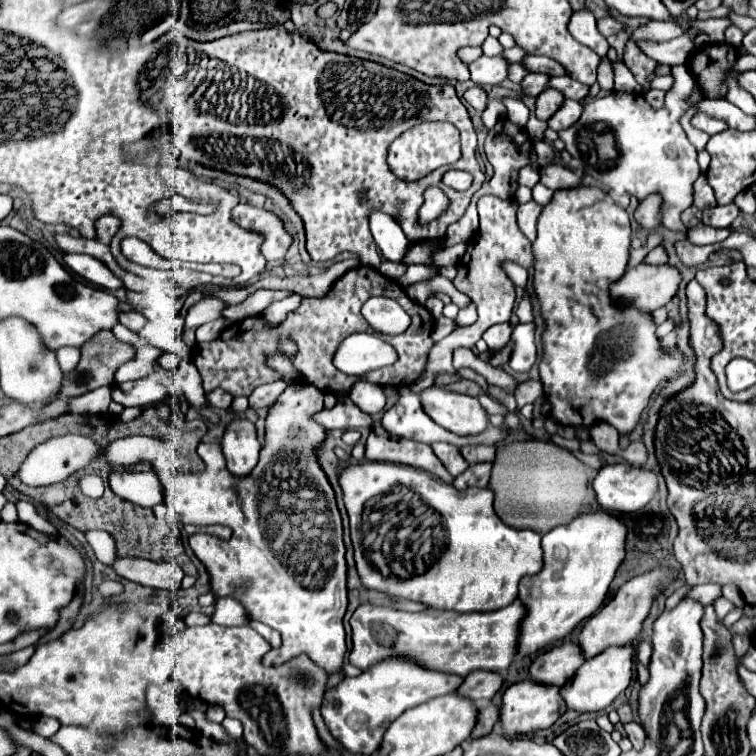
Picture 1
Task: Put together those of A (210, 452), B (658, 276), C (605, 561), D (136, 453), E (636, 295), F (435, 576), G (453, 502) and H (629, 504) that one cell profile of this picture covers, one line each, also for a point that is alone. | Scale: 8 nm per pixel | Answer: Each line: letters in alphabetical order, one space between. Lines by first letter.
A D
B E
C
F G
H

